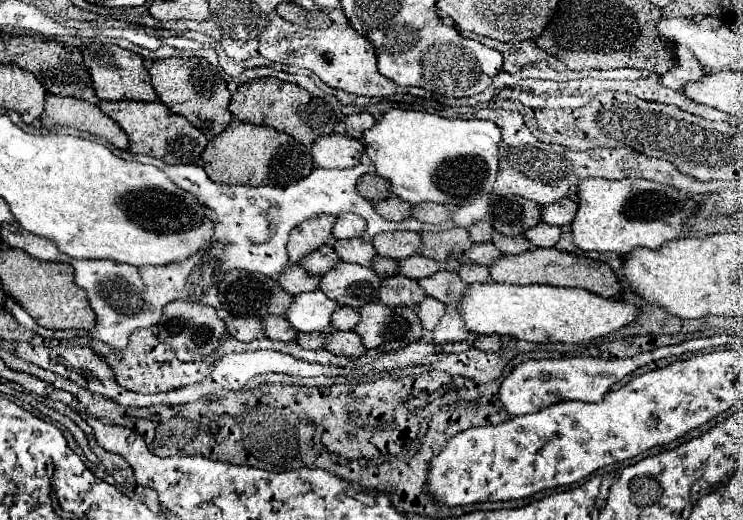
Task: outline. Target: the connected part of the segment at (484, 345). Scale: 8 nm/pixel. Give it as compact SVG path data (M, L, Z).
M479 335L477 341L473 343L477 349L483 349L483 351L499 351L501 349L501 337L499 335Z

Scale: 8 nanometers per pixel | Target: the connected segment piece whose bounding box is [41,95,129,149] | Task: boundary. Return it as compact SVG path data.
M49 95L45 101L45 111L41 113L41 125L45 129L53 127L75 127L91 135L103 137L113 143L117 149L127 149L127 133L109 119L97 105L83 99Z

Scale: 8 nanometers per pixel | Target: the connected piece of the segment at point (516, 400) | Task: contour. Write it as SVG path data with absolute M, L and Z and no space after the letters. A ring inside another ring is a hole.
M691 339L679 345L671 347L659 347L649 353L635 355L631 359L593 359L593 357L571 357L571 359L541 359L541 361L525 361L517 365L511 375L501 383L499 389L499 399L503 407L507 409L509 415L527 415L527 413L537 413L553 403L567 401L567 399L577 399L577 401L587 401L587 403L599 403L603 395L611 389L613 383L621 381L625 375L633 373L635 369L657 361L667 355L683 355L689 351L699 351L703 349L703 339Z

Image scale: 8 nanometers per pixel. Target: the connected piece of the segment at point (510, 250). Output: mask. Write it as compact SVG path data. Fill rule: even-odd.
M501 237L497 243L497 249L505 255L519 255L531 249L531 241L527 241L527 237Z

